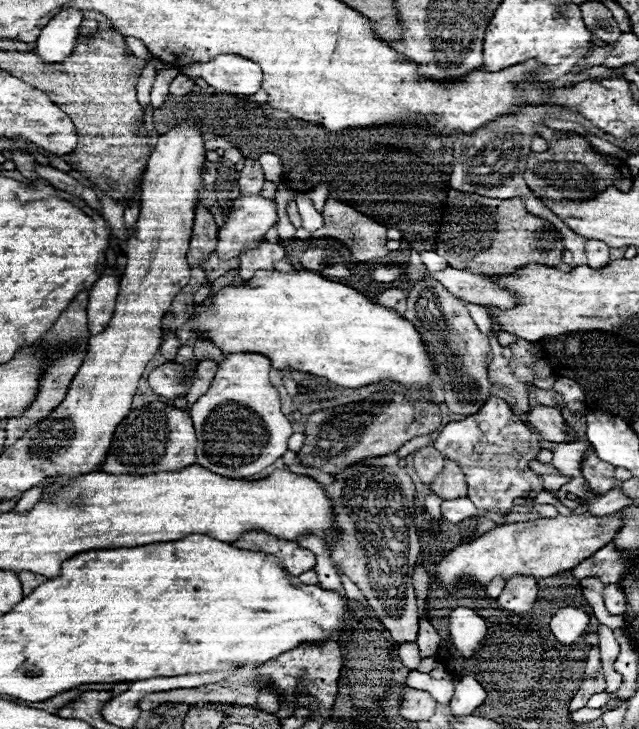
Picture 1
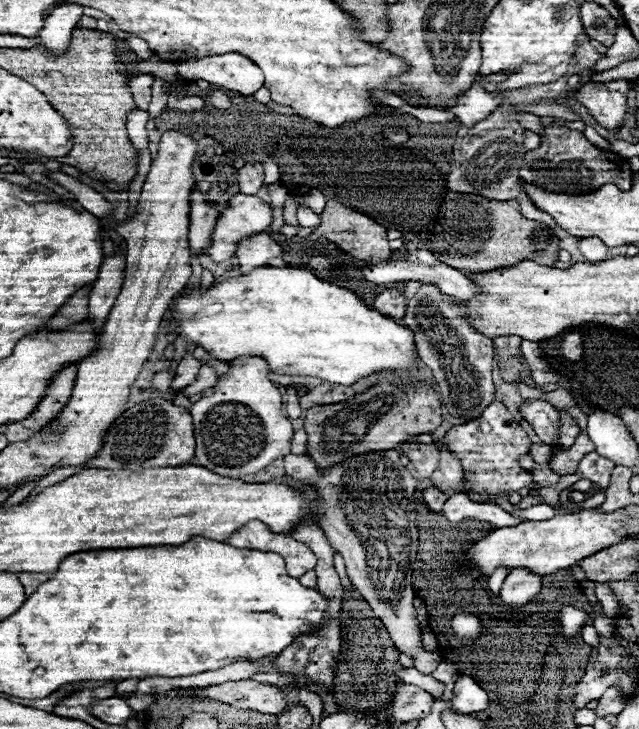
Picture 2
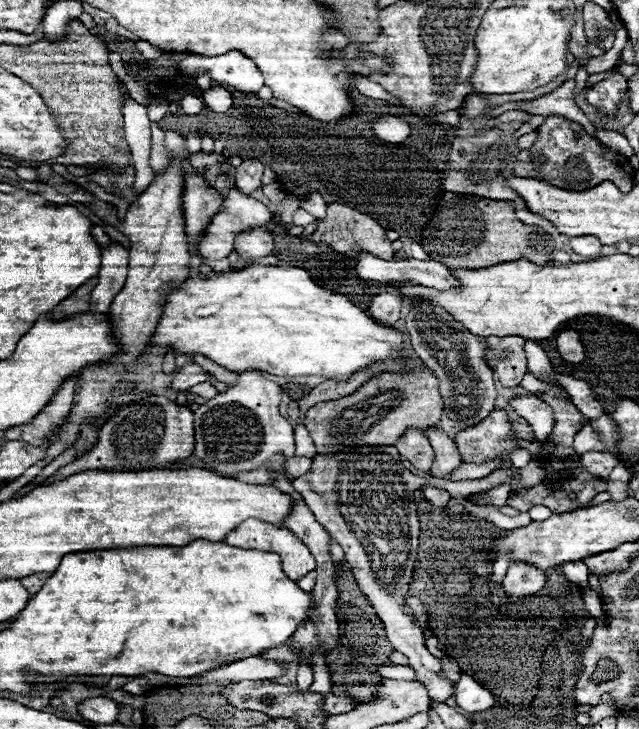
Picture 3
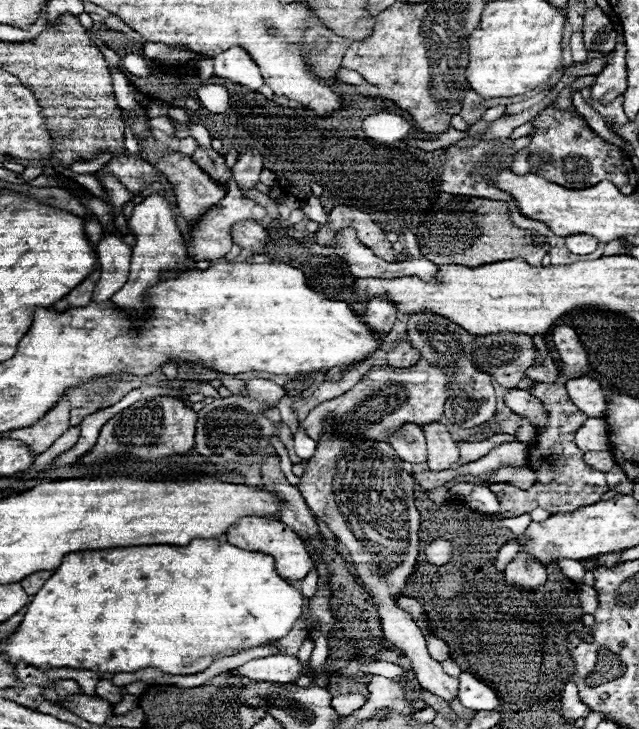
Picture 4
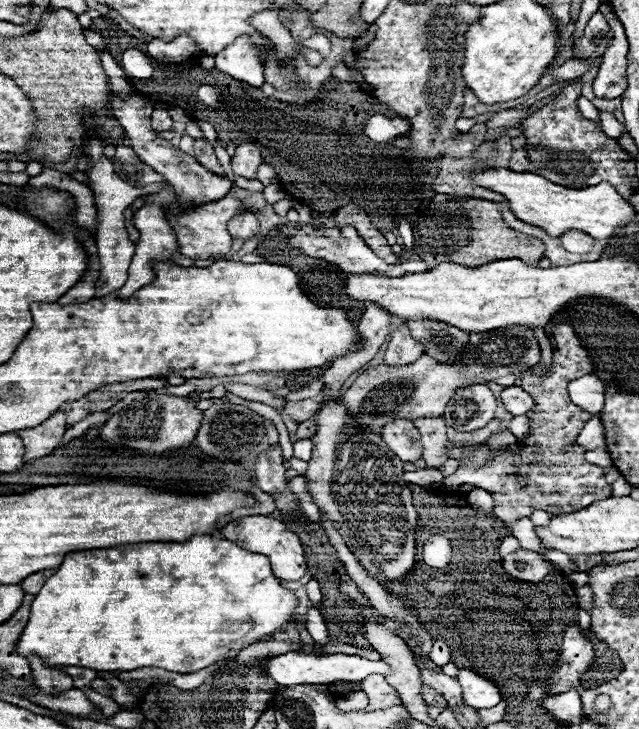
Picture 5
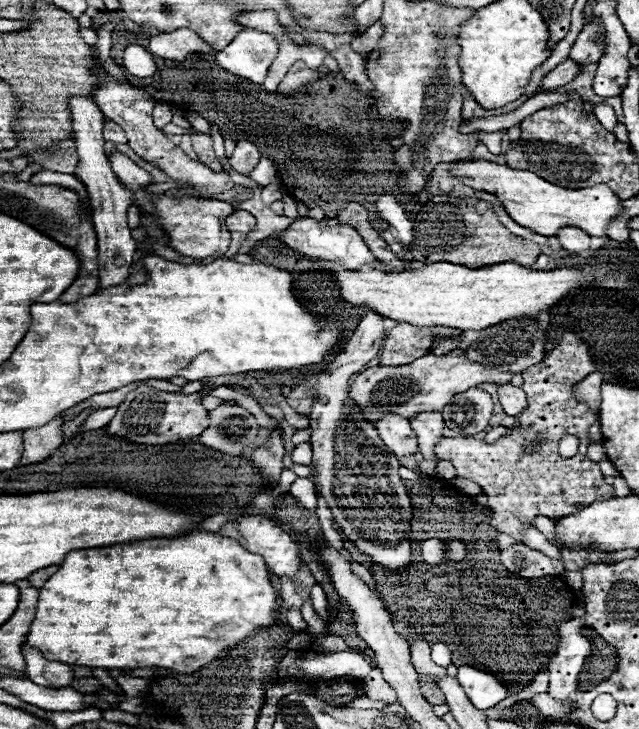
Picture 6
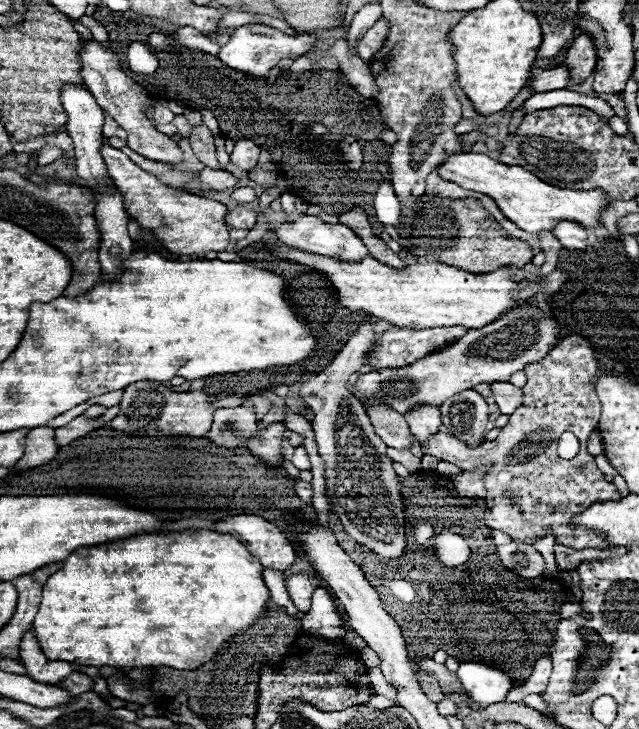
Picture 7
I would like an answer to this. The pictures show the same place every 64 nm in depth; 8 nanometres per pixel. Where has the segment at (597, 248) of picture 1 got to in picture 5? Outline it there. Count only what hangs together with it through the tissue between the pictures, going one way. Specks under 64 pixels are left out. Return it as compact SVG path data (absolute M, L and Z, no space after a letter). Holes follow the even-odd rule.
M566 232L564 236L560 236L560 242L568 252L574 254L586 254L594 246L592 236L584 236L584 232Z

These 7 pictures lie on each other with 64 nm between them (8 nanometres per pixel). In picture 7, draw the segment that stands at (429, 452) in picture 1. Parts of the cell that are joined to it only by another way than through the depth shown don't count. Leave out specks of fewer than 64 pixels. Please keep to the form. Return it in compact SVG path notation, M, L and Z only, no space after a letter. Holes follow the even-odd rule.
M364 402L366 414L370 416L370 422L376 430L376 434L390 446L390 448L410 448L414 442L414 436L408 430L408 424L404 416L392 408L386 408L384 404Z

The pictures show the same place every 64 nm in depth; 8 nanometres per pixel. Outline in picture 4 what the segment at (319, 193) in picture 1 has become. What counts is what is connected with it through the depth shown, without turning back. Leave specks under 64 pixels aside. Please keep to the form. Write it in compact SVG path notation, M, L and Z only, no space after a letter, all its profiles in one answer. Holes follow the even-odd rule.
M308 198L306 202L304 202L304 206L302 206L302 210L304 210L304 214L310 218L310 220L314 220L314 222L320 222L320 224L324 224L326 222L326 212L322 210L322 204L320 204L320 200L318 198Z

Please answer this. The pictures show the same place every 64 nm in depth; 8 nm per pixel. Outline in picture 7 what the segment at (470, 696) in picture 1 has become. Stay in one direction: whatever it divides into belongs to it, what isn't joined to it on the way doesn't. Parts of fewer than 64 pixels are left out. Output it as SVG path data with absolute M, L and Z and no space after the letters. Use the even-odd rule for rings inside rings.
M462 662L456 674L472 700L484 708L496 702L504 702L512 688L508 672L480 662Z

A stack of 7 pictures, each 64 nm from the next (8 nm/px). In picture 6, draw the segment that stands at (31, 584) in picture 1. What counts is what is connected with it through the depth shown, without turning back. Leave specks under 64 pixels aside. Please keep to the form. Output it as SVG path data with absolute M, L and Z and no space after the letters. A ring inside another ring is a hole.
M48 566L48 568L42 568L42 570L38 570L38 572L34 572L28 580L32 582L32 586L34 588L42 588L44 586L44 582L54 574L58 570L58 566Z

